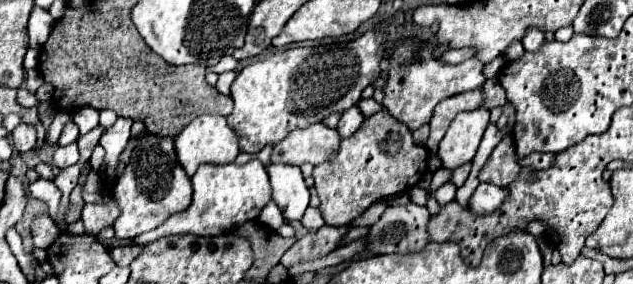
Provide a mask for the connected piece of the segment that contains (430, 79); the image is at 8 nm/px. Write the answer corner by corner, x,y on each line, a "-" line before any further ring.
418,37
399,39
389,56
389,63
389,82
383,88
385,108
393,118
405,122
409,130
417,130
427,124
439,100
465,90
477,90
487,80
483,74
483,64
477,58
469,58
457,66
447,66
433,56
430,44

